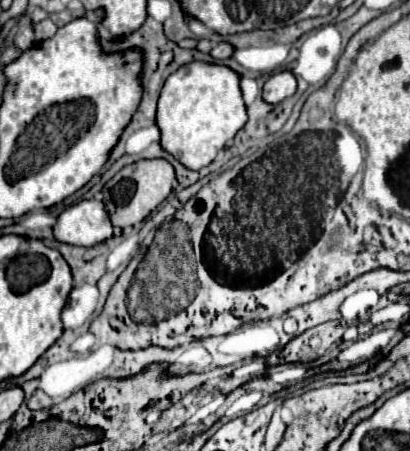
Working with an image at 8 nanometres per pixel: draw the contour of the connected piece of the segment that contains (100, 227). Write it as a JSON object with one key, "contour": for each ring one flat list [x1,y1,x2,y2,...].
{"contour":[[83,200,59,214,53,234,65,244,95,246,113,236,113,226,103,202]]}

